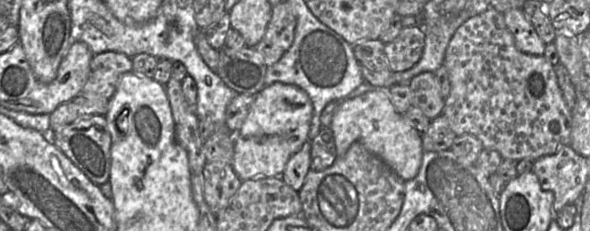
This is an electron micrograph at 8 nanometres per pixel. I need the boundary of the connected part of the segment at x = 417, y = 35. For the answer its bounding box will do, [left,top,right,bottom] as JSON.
[385,25,425,72]

